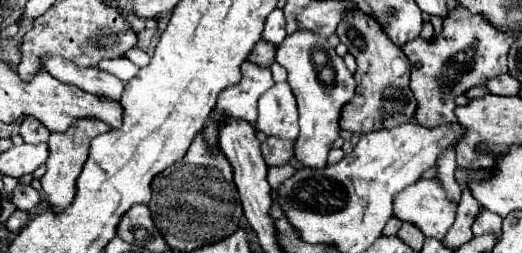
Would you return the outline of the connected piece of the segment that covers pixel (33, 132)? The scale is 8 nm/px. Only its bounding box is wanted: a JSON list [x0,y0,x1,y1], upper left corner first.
[19,118,49,144]

